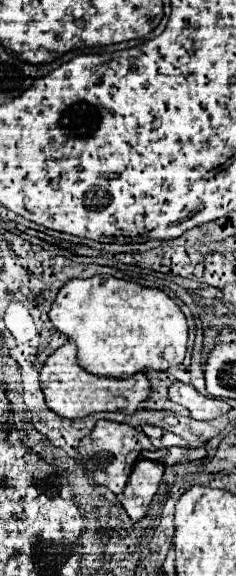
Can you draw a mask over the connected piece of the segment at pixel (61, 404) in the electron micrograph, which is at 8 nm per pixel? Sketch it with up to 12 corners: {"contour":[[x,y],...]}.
{"contour":[[73,341],[41,369],[47,407],[67,419],[135,413],[145,373],[119,381],[77,363]]}

